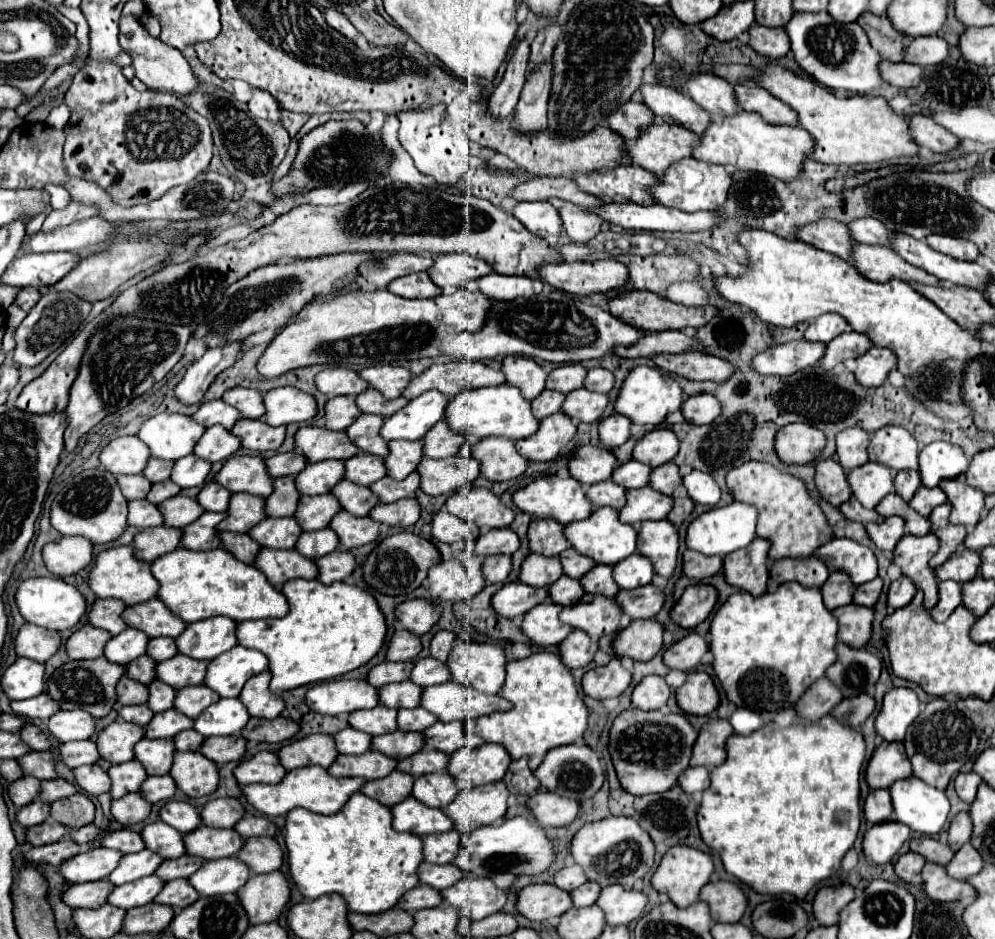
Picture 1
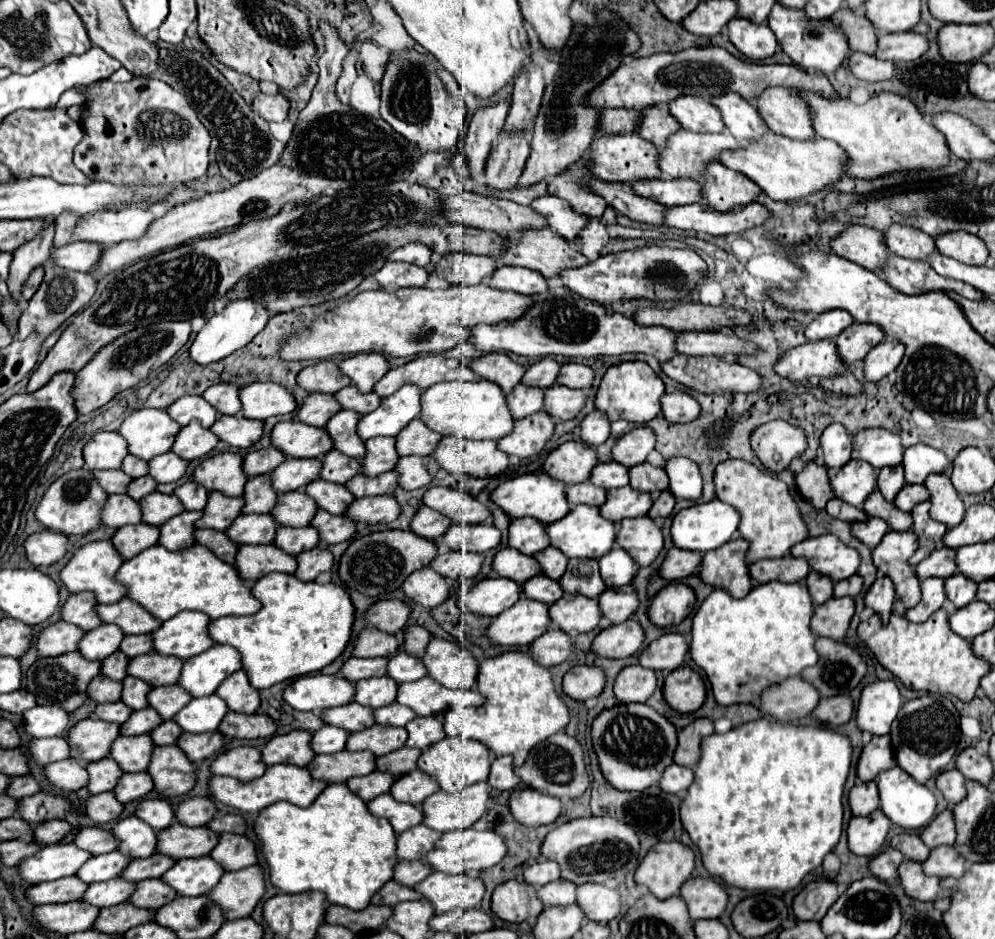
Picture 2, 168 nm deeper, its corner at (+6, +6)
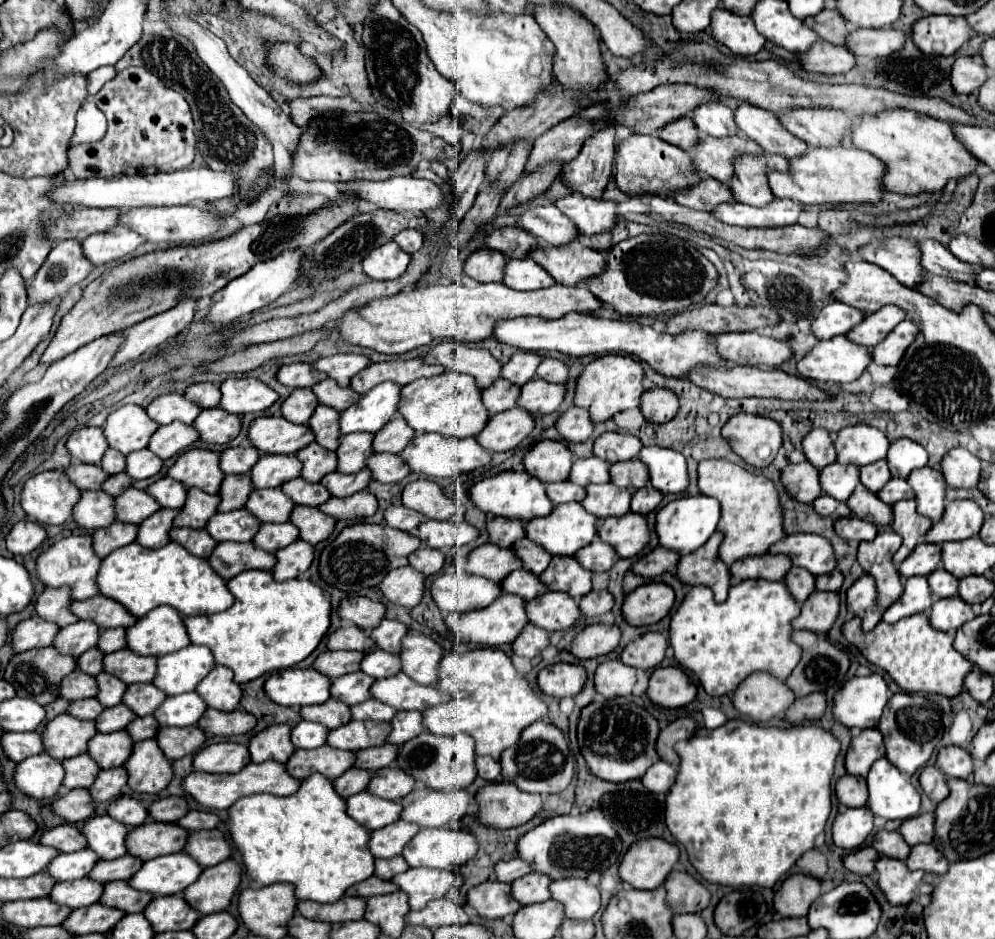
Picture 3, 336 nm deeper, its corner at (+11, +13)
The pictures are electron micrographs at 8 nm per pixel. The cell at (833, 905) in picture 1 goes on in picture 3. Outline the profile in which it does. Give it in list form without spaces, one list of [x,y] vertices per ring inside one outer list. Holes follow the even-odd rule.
[[[790,875],[774,895],[774,909],[782,917],[804,917],[820,895],[820,879],[812,875]]]

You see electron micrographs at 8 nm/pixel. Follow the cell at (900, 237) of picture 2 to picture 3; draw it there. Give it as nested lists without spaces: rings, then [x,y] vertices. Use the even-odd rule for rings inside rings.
[[[922,239],[922,241],[916,243],[916,247],[918,247],[918,251],[920,251],[920,263],[922,263],[922,267],[924,267],[928,273],[940,273],[940,275],[944,275],[944,277],[956,277],[956,281],[968,281],[968,283],[974,285],[972,273],[976,273],[976,269],[974,269],[972,265],[964,263],[964,261],[958,261],[942,243],[938,243],[938,241],[934,241],[934,239]]]

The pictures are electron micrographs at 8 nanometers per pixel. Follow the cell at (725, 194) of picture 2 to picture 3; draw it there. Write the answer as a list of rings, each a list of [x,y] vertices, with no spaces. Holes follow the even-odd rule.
[[[742,155],[732,159],[734,175],[730,179],[730,191],[734,201],[746,205],[766,205],[774,199],[766,171],[768,169],[788,169],[786,159],[780,155]]]

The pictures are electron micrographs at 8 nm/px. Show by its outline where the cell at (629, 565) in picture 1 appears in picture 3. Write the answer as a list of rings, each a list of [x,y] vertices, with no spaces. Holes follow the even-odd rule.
[[[596,539],[592,541],[592,545],[580,549],[580,553],[576,553],[576,559],[586,569],[592,569],[592,573],[600,573],[600,571],[610,571],[616,565],[618,555],[616,549],[612,549],[612,545]]]

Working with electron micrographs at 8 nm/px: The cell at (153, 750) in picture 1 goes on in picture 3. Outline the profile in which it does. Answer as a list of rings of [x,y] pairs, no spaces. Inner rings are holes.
[[[116,731],[116,733],[96,733],[92,741],[88,741],[88,755],[102,767],[102,769],[112,769],[112,767],[122,767],[128,757],[132,755],[134,739],[130,737],[128,731]]]

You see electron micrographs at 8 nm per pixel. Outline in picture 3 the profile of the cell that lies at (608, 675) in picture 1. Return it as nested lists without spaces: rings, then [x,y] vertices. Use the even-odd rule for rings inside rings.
[[[578,663],[548,665],[538,675],[538,687],[552,697],[574,697],[586,685],[586,669]]]

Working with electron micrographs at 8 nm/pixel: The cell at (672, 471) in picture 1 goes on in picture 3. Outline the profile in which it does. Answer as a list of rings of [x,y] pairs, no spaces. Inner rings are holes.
[[[640,459],[614,463],[610,467],[610,473],[612,473],[612,483],[614,485],[620,485],[620,487],[626,487],[626,489],[632,489],[632,491],[642,489],[650,483],[648,467]]]

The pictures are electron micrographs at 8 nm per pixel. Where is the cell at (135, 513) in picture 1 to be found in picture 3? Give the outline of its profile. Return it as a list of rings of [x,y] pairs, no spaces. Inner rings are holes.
[[[82,491],[74,509],[74,521],[84,529],[108,527],[116,521],[116,499],[106,491]]]

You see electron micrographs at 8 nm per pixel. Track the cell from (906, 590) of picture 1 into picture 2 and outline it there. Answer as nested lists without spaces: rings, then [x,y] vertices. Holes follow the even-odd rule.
[[[887,576],[877,578],[871,584],[871,588],[865,592],[865,606],[873,608],[875,614],[881,616],[883,624],[889,622],[893,600],[895,600],[895,588],[893,588],[893,582]]]

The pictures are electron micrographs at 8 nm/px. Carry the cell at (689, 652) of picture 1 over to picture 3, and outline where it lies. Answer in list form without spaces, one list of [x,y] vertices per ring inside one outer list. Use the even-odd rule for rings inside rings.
[[[644,633],[636,641],[628,643],[620,655],[620,659],[626,665],[634,665],[636,669],[656,669],[664,655],[666,649],[670,647],[670,641],[662,633]]]

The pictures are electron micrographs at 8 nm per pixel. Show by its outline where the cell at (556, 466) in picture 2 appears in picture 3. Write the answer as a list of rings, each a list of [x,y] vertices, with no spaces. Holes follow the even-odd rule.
[[[540,441],[524,457],[528,473],[542,477],[544,483],[566,481],[574,463],[574,453],[560,441]]]

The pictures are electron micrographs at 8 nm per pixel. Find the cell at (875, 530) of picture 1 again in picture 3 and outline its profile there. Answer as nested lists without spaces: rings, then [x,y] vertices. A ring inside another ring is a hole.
[[[856,515],[852,517],[844,517],[836,521],[836,533],[840,533],[840,537],[844,537],[846,541],[872,541],[878,533],[876,525],[872,525],[870,521],[864,521]]]

